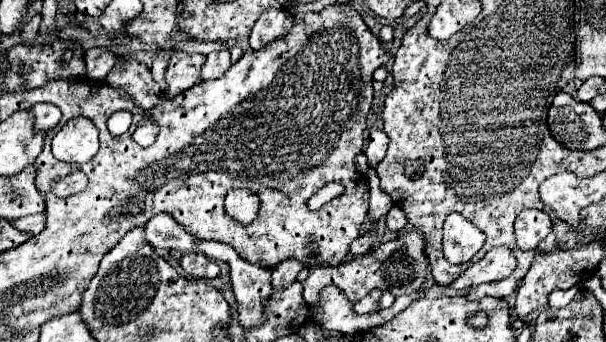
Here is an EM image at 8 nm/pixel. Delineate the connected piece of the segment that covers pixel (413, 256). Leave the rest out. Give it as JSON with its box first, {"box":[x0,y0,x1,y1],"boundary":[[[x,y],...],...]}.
{"box":[303,231,429,305],"boundary":[[[419,231],[403,233],[395,241],[387,241],[381,247],[377,247],[373,253],[353,257],[351,261],[345,261],[339,267],[311,267],[309,277],[303,281],[305,301],[309,305],[317,305],[319,293],[329,285],[339,287],[351,303],[363,299],[373,289],[391,291],[395,297],[415,293],[423,285],[423,281],[427,277],[427,269],[429,269],[429,261],[423,253],[423,237],[417,233]]]}

